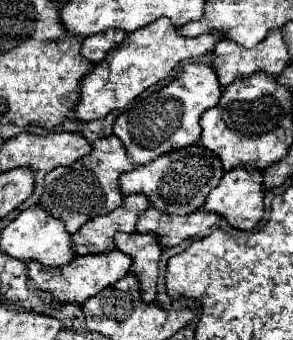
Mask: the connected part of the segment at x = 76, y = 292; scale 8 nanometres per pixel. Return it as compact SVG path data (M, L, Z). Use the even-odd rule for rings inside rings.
M109 251L103 255L85 255L85 257L75 257L71 263L65 267L53 267L47 269L37 261L27 263L27 277L29 277L29 291L33 293L49 293L51 301L47 301L53 309L59 309L65 303L77 303L83 305L85 299L97 295L101 289L117 283L121 277L129 273L131 259L121 253L121 251Z

